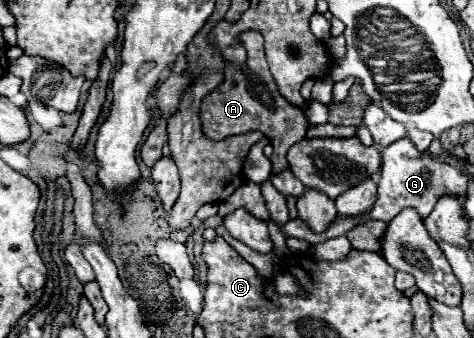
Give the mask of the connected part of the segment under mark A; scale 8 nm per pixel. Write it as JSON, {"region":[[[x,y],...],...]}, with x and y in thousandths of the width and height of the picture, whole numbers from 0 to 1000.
{"region":[[[544,89],[519,95],[519,154],[523,154],[523,183],[515,207],[498,207],[498,201],[485,201],[485,189],[477,189],[473,243],[426,308],[426,325],[422,325],[426,385],[443,414],[468,414],[489,396],[511,396],[515,385],[549,385],[574,420],[578,509],[599,503],[608,497],[608,479],[603,479],[608,438],[633,420],[650,391],[650,349],[633,320],[612,308],[582,266],[582,243],[565,207],[565,183],[557,160],[557,112]]]}

